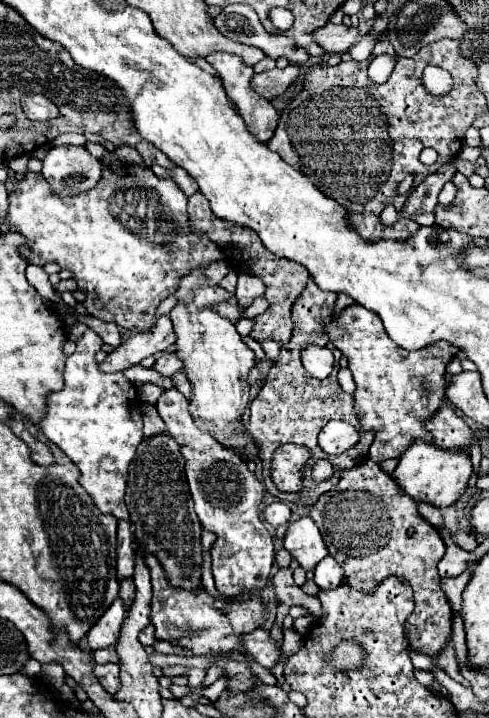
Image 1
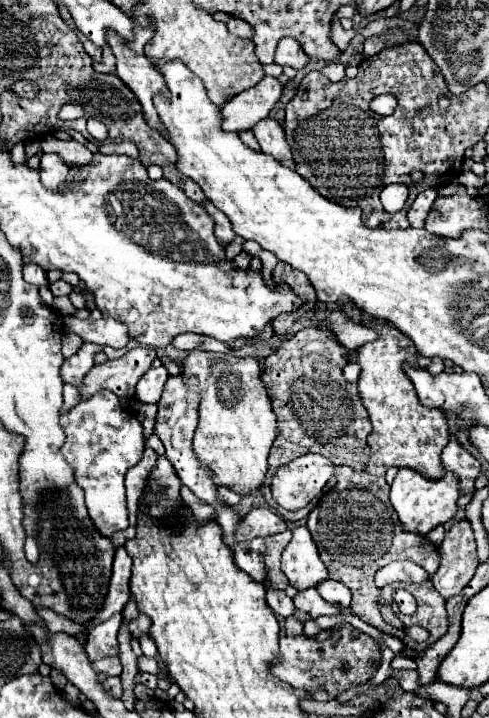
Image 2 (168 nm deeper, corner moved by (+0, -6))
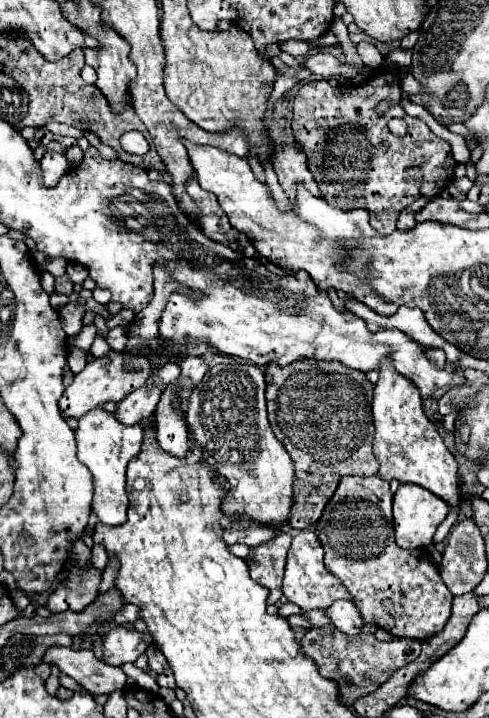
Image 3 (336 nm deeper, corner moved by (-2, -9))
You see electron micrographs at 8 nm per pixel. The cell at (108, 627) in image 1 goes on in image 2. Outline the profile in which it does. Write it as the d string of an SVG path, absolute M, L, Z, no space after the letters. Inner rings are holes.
M114 614L112 618L108 618L106 622L94 626L88 632L88 642L86 642L86 654L88 658L100 660L104 656L112 656L118 654L118 642L116 642L116 634L118 628L122 624L122 614Z

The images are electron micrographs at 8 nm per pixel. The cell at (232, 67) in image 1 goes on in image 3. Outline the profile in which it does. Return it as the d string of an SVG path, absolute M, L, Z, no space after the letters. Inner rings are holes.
M284 145L282 149L276 147L276 153L272 155L272 165L278 175L278 181L282 189L288 193L290 203L294 203L296 209L296 185L302 183L310 193L322 197L310 169L308 169L308 159L302 151L296 151L294 145Z

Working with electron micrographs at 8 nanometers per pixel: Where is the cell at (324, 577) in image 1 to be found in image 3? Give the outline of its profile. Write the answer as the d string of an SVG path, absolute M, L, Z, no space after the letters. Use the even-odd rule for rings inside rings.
M336 601L328 607L328 617L332 619L332 625L346 635L358 635L364 627L358 607L352 601Z

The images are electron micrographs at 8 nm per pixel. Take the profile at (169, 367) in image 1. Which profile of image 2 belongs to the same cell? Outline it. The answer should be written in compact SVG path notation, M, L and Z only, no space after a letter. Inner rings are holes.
M160 364L160 366L152 366L138 382L136 386L136 398L150 404L150 402L158 402L160 394L164 390L164 384L168 380L168 370Z

